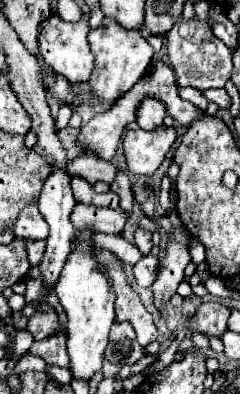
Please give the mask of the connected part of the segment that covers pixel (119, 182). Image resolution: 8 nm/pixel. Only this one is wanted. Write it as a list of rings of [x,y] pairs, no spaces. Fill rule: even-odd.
[[[118,169],[116,177],[114,177],[114,183],[110,183],[110,189],[120,197],[120,205],[122,205],[122,209],[128,209],[128,211],[134,209],[130,177],[128,177],[126,171],[120,171],[120,169]]]

